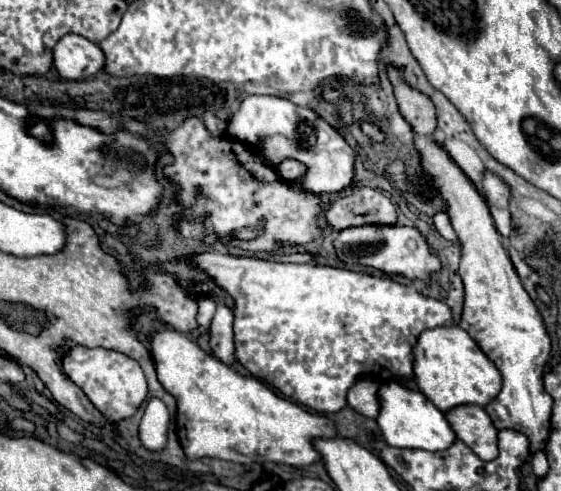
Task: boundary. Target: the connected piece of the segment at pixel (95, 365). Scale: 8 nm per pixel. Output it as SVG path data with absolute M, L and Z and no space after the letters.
M69 343L71 351L63 357L63 371L69 375L69 379L79 385L85 395L95 403L95 407L109 419L119 421L131 417L139 405L147 399L147 381L143 375L141 365L131 359L129 355L123 355L119 351L111 349L87 349Z

